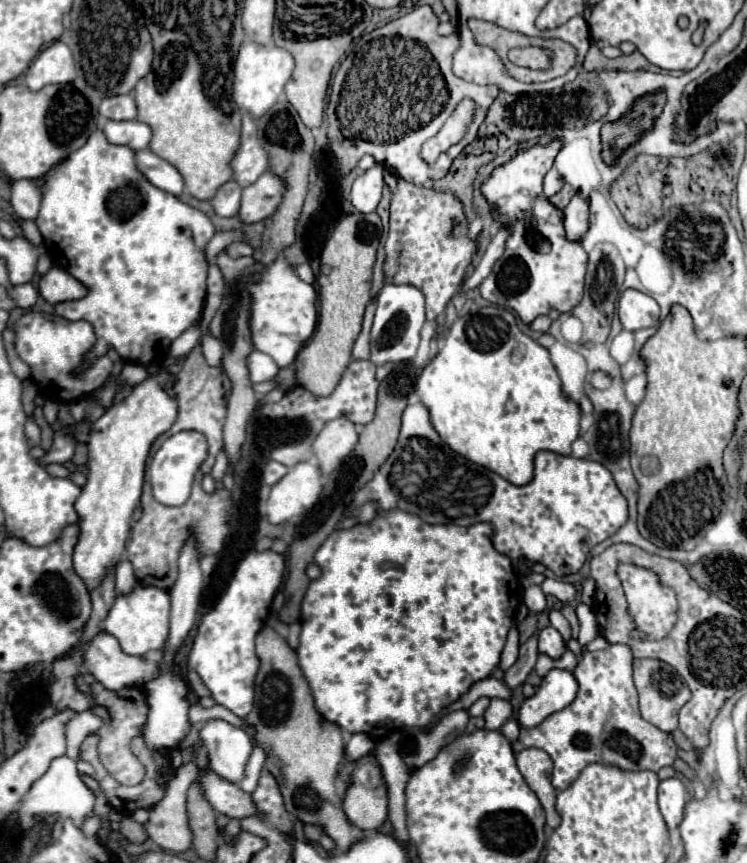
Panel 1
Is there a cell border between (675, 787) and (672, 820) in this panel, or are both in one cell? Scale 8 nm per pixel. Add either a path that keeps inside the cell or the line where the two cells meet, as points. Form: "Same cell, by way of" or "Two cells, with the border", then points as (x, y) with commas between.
Same cell, by way of (674, 804)

